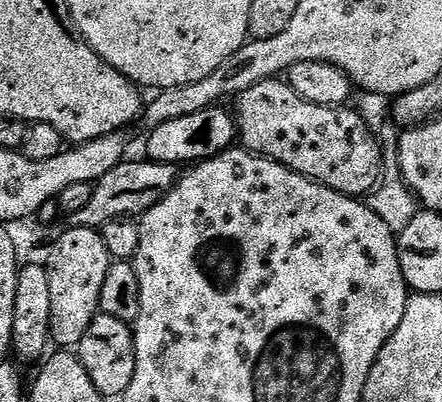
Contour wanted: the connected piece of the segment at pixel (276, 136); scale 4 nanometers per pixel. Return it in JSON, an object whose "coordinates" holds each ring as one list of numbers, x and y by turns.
{"coordinates":[[278,78,244,90,235,104,232,111,238,122,238,140,247,152,267,156,325,188,355,198,365,198,383,176,375,129,350,106,316,106,316,102,300,98,289,83]]}

